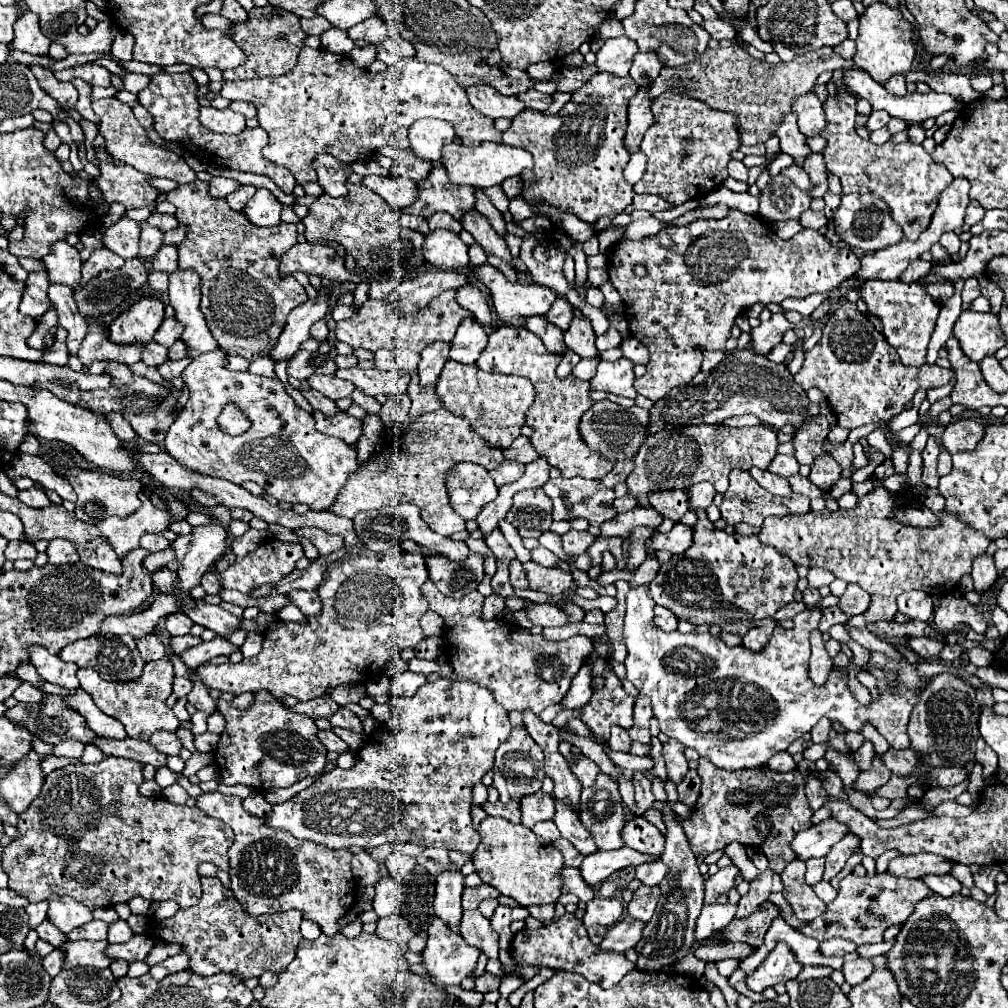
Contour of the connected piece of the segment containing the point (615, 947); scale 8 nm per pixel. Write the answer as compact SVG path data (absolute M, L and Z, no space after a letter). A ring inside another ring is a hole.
M624 917L620 923L616 923L616 925L612 925L608 929L608 935L606 935L604 943L600 945L600 949L626 953L628 949L632 949L640 941L644 925L646 925L644 921L638 921L638 919L632 919L632 917Z

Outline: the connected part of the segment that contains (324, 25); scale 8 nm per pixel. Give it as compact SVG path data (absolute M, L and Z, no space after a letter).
M316 15L312 19L300 19L300 25L306 35L322 35L328 27L332 27L332 23L320 15Z

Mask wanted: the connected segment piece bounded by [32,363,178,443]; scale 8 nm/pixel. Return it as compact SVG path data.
M108 363L106 369L104 369L110 377L112 377L112 387L110 389L96 389L96 391L82 391L78 389L78 385L72 385L72 383L66 383L66 381L52 381L52 383L34 383L32 389L50 389L54 395L58 395L60 399L72 403L72 405L78 405L78 407L84 407L92 413L120 413L124 415L124 419L132 425L132 429L144 439L144 441L150 441L150 443L160 443L170 425L174 423L174 417L172 415L178 415L176 413L176 405L178 405L178 399L172 397L170 389L164 387L164 385L158 385L158 383L152 383L140 375L134 375L130 371L128 365L124 363Z

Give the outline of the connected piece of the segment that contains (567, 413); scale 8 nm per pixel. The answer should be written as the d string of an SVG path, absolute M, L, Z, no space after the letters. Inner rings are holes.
M502 325L490 333L488 345L482 351L480 359L476 361L476 365L482 371L522 375L532 381L536 399L528 407L526 425L530 429L534 429L534 433L530 435L532 447L540 453L540 457L544 457L548 461L550 467L560 469L564 477L602 479L614 467L614 463L608 461L598 451L592 451L584 443L584 439L580 435L580 427L578 427L582 415L594 405L594 401L590 399L590 385L576 377L566 377L560 381L556 377L556 365L560 363L560 359L562 359L560 355L548 353L542 339L536 337L534 333L526 331L524 327Z

